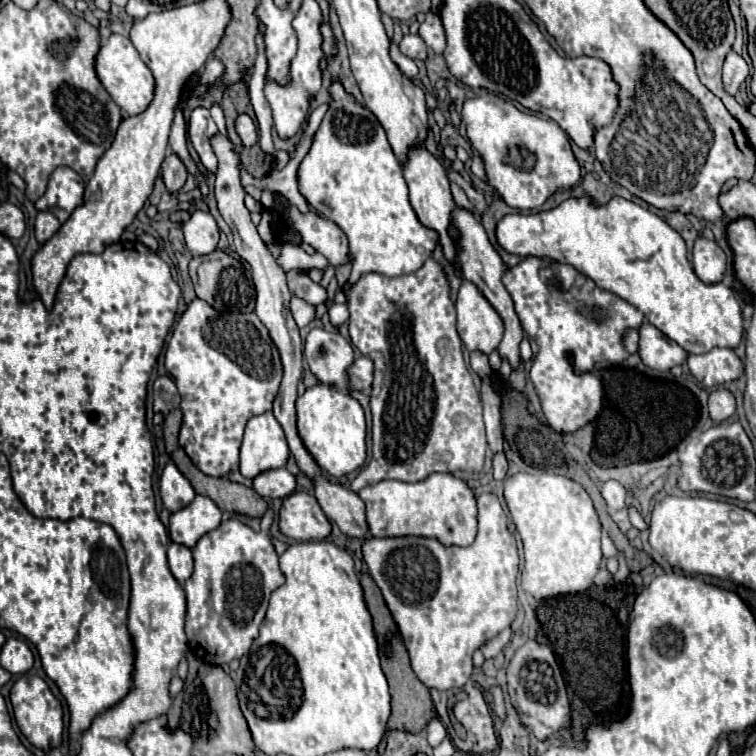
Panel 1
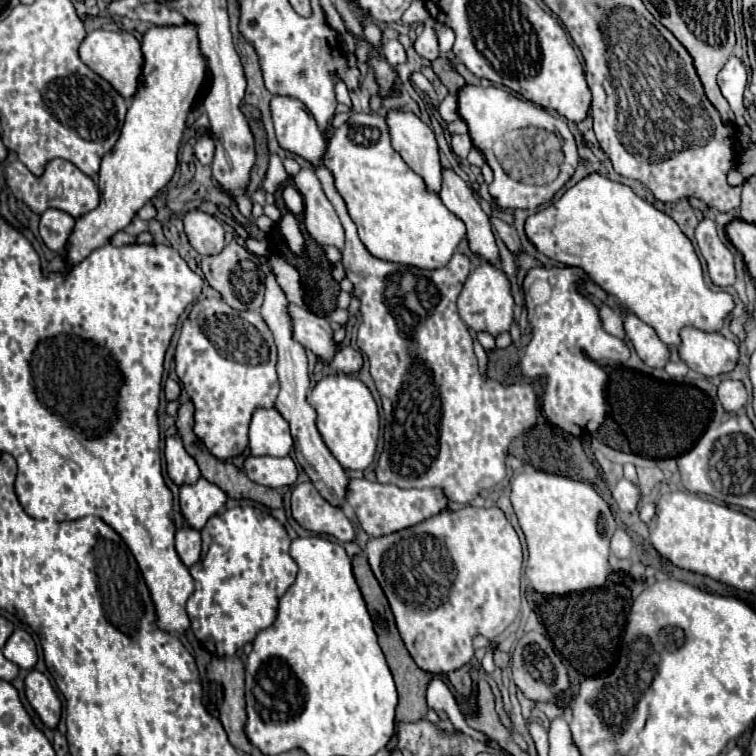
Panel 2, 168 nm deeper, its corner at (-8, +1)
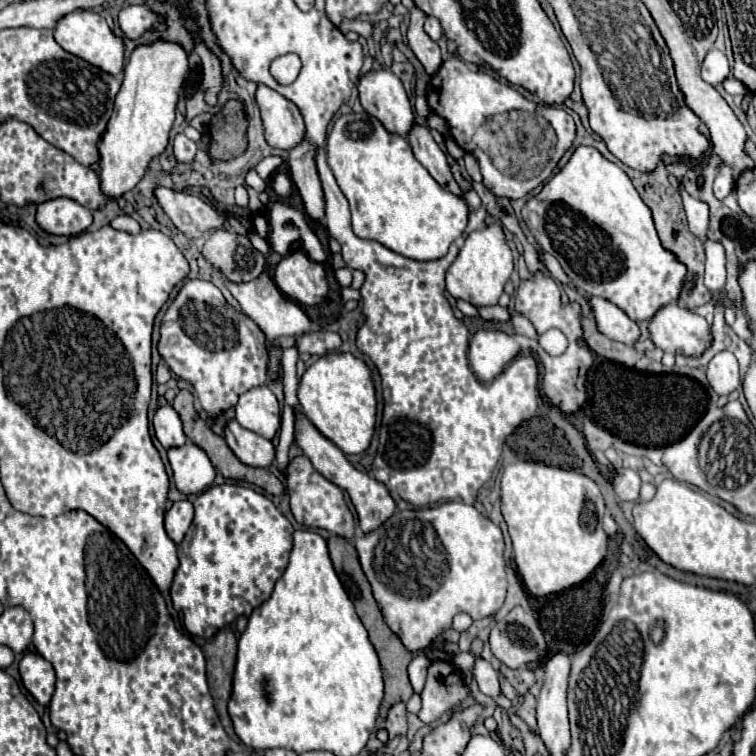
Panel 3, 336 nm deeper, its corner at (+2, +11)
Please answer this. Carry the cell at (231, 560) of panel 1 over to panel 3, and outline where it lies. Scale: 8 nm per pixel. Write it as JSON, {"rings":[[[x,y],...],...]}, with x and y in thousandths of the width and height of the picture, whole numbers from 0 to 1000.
{"rings":[[[317,640],[278,643],[257,659],[257,675],[259,683],[251,706],[246,706],[243,717],[235,722],[238,746],[230,757],[225,791],[228,802],[243,810],[243,828],[254,841],[280,844],[291,831],[310,825],[320,812],[331,815],[339,802],[354,794],[365,767],[381,749],[389,698],[357,659]]]}

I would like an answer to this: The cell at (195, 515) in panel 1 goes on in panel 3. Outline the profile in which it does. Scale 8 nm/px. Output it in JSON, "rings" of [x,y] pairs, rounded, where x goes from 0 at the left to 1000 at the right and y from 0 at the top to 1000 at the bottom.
{"rings":[[[251,582],[238,593],[222,593],[230,638],[243,653],[265,653],[283,638],[283,616],[272,598]]]}

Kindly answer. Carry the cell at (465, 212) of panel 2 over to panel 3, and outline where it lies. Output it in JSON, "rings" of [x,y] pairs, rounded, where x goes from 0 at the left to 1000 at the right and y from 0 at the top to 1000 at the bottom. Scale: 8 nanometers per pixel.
{"rings":[[[548,164],[540,175],[540,188],[548,198],[548,206],[550,212],[571,230],[574,238],[579,238],[582,243],[587,243],[595,254],[601,257],[611,257],[608,246],[601,241],[598,235],[598,228],[595,228],[595,220],[590,214],[590,204],[579,196],[579,190],[574,188],[569,172],[563,167],[556,167],[556,164]]]}

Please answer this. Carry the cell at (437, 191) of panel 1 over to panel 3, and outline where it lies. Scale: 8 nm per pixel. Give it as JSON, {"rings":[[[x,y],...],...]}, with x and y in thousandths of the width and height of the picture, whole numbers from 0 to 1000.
{"rings":[[[516,90],[489,93],[474,103],[479,143],[500,156],[513,175],[537,180],[548,164],[545,140],[529,103]]]}

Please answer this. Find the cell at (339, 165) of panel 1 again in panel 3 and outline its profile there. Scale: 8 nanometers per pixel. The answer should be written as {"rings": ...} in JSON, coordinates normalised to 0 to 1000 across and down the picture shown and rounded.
{"rings":[[[489,151],[450,153],[434,177],[431,204],[434,220],[463,267],[471,312],[497,317],[545,344],[579,344],[614,310],[619,267],[582,246],[548,209],[540,185],[532,180],[524,185]]]}

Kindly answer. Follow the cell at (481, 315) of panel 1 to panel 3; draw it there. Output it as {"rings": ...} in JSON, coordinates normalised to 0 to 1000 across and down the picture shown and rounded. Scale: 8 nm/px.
{"rings":[[[643,296],[635,304],[627,304],[616,312],[614,325],[608,328],[603,344],[593,354],[590,362],[590,384],[598,394],[616,397],[627,405],[646,405],[656,402],[669,370],[677,362],[677,331],[669,323],[667,304],[661,296]]]}

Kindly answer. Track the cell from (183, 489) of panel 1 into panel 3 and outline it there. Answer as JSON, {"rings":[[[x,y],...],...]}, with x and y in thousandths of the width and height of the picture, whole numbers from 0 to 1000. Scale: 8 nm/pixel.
{"rings":[[[217,534],[217,537],[212,537],[206,542],[206,548],[204,548],[204,569],[206,569],[206,579],[220,593],[241,590],[246,585],[246,574],[241,569],[241,556],[238,556],[235,545],[225,534]]]}

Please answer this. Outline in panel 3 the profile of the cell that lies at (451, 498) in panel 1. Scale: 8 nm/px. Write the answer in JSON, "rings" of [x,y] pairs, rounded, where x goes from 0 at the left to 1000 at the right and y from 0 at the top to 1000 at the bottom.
{"rings":[[[389,540],[389,582],[392,587],[399,593],[399,598],[410,606],[410,611],[415,614],[415,619],[429,630],[434,632],[437,638],[442,638],[444,643],[450,643],[452,648],[460,651],[468,672],[471,672],[471,680],[474,680],[474,693],[479,698],[479,704],[492,704],[497,701],[503,693],[508,693],[524,675],[524,667],[521,667],[521,659],[516,656],[516,651],[511,648],[511,643],[500,635],[495,635],[492,630],[471,622],[460,606],[452,601],[452,595],[437,585],[431,577],[423,574],[423,569],[405,553],[405,548],[397,542],[397,540]]]}

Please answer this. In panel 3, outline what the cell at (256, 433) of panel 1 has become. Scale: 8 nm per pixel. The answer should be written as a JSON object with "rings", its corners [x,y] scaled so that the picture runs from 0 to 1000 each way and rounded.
{"rings":[[[352,508],[331,513],[328,519],[317,521],[317,529],[310,542],[312,556],[323,566],[349,577],[352,582],[360,582],[370,566],[368,529]]]}

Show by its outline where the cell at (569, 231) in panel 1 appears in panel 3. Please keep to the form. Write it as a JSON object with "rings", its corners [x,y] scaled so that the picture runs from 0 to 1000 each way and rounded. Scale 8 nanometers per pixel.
{"rings":[[[765,193],[749,220],[733,230],[730,238],[720,243],[717,254],[693,272],[690,286],[698,294],[709,320],[722,333],[735,339],[749,365],[767,386],[807,397],[836,423],[860,423],[873,405],[897,397],[907,352],[873,325],[860,275],[844,259],[831,230],[817,217],[802,212],[794,198],[783,193]]]}

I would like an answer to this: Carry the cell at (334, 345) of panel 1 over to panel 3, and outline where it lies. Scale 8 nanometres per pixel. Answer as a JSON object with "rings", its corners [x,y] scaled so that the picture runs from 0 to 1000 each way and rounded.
{"rings":[[[344,362],[339,370],[331,370],[323,376],[307,376],[299,368],[294,370],[302,378],[304,389],[315,397],[320,413],[344,431],[344,437],[352,442],[354,450],[362,450],[370,444],[394,444],[399,439],[407,439],[410,434],[407,418],[399,413],[399,407],[389,397],[381,397],[381,392],[370,386],[370,381],[362,376],[362,370],[354,362]]]}

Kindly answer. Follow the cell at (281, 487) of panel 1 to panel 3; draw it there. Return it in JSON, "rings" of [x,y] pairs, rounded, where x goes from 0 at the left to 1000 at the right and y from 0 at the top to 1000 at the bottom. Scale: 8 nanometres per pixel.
{"rings":[[[304,556],[299,561],[296,582],[304,590],[304,595],[328,616],[354,619],[365,606],[365,595],[357,582],[320,566],[312,556]]]}

